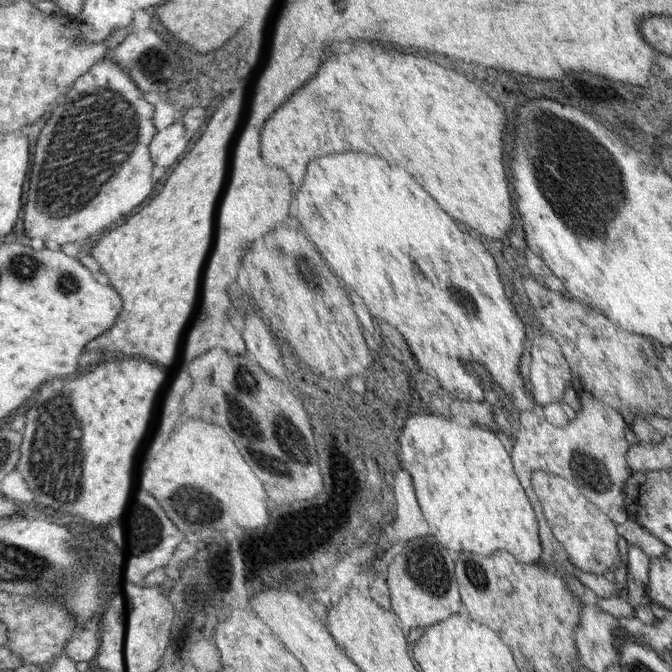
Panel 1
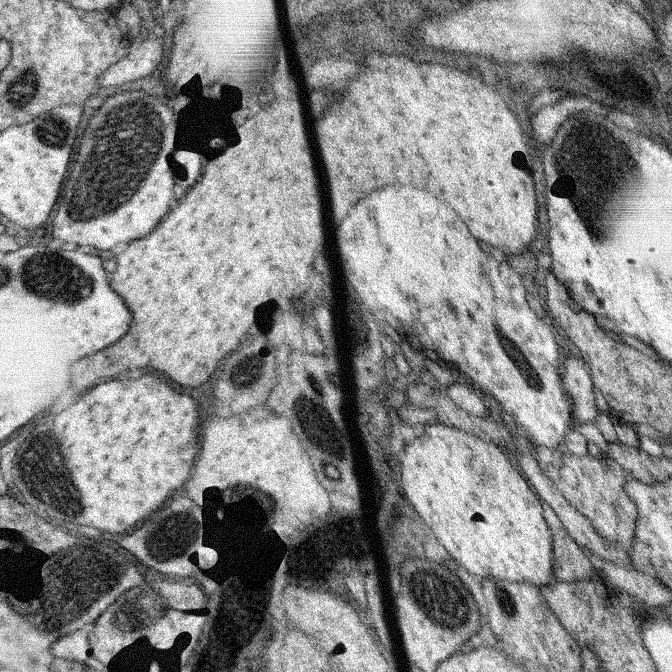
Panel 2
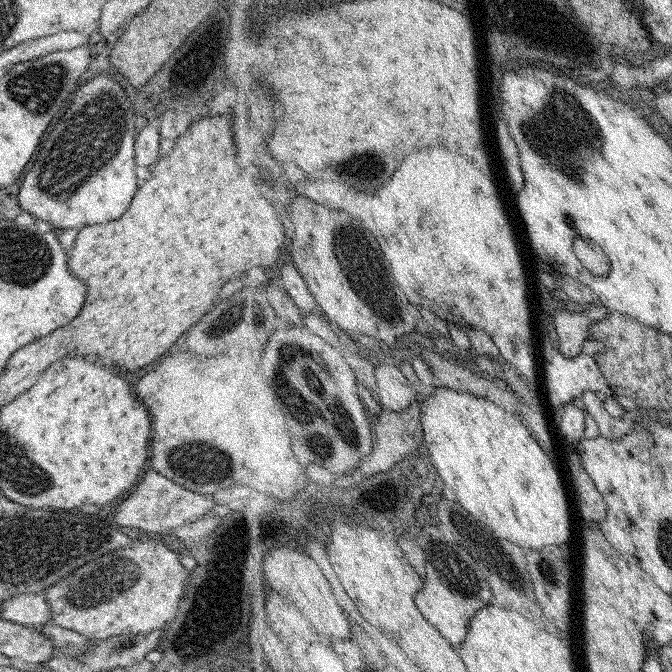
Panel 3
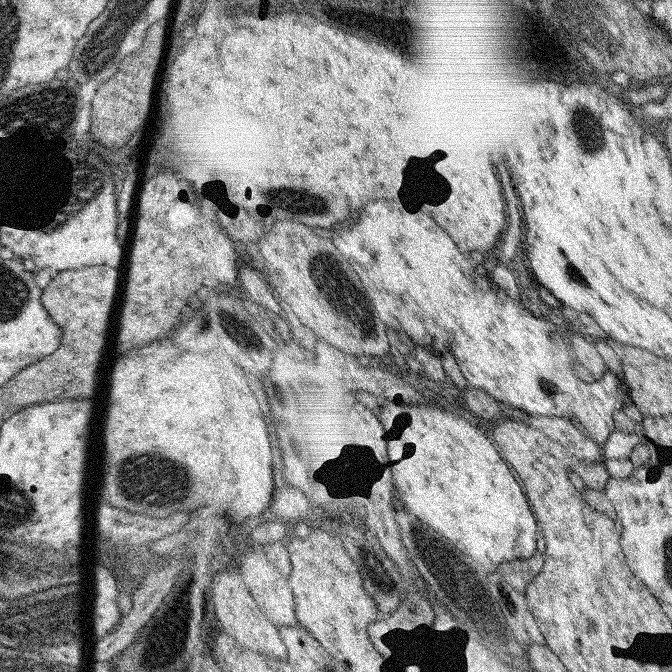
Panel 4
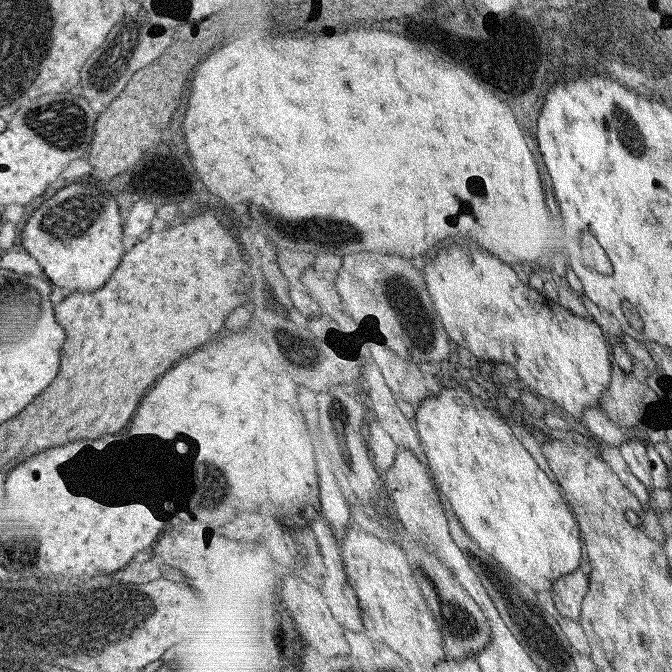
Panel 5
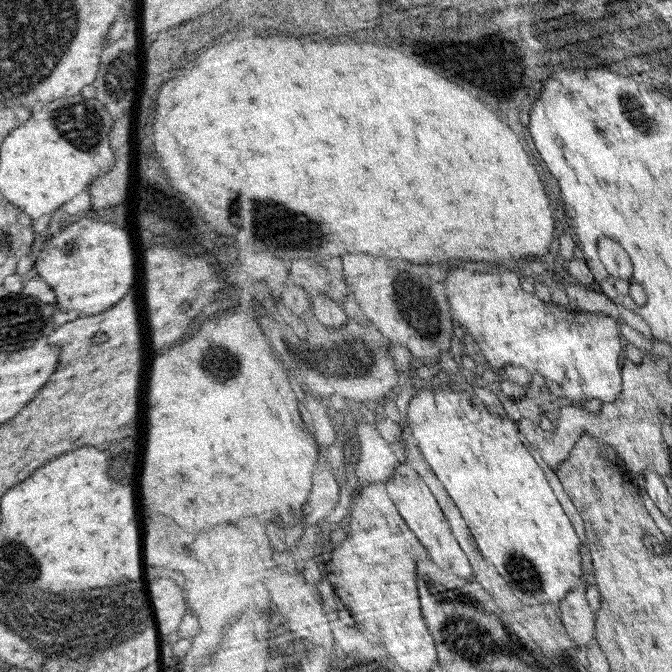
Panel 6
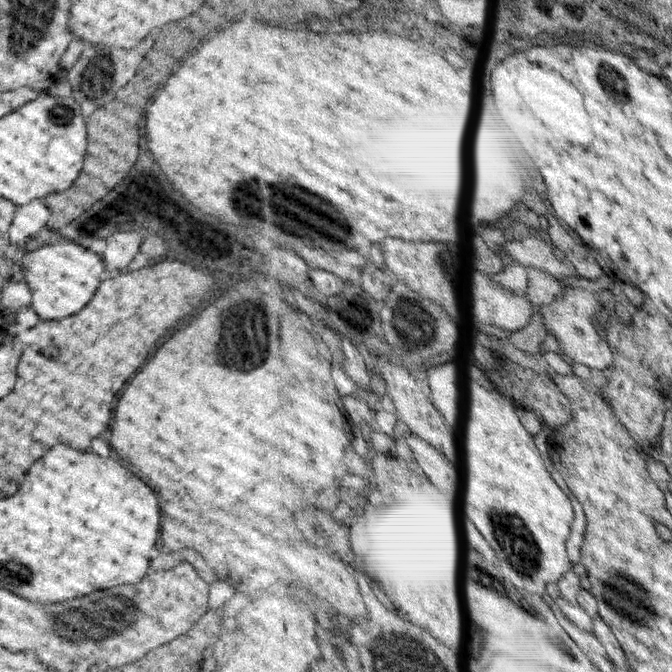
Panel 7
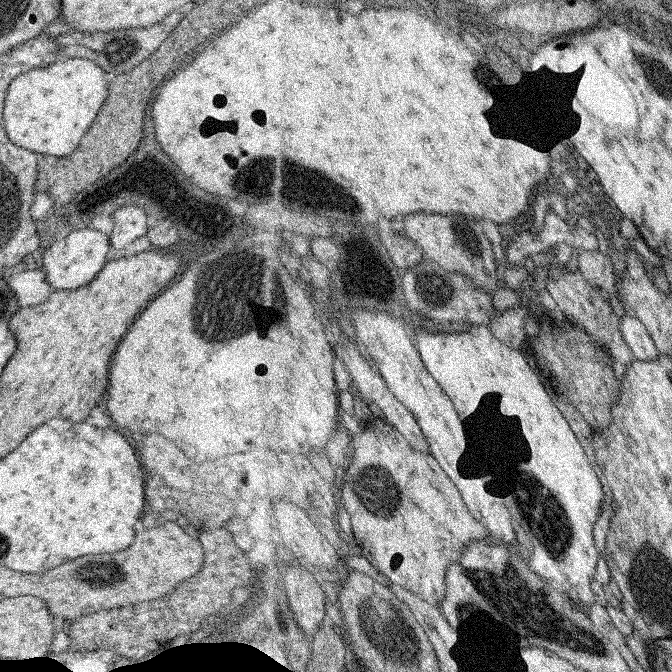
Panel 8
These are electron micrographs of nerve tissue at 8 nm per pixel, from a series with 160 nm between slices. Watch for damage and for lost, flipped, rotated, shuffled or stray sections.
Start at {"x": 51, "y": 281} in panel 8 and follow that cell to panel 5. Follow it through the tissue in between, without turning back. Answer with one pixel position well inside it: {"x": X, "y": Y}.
{"x": 76, "y": 237}

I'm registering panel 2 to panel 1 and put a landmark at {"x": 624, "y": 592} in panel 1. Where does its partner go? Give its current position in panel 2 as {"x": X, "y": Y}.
{"x": 658, "y": 629}

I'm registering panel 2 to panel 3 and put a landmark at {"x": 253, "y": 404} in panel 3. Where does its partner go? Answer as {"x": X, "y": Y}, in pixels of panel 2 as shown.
{"x": 295, "y": 438}

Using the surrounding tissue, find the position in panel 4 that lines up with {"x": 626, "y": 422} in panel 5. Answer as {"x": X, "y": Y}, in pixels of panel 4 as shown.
{"x": 605, "y": 413}

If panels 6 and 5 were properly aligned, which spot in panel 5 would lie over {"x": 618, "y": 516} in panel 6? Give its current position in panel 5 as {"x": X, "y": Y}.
{"x": 620, "y": 513}

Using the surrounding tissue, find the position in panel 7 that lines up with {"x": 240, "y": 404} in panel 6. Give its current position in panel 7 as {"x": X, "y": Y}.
{"x": 270, "y": 387}

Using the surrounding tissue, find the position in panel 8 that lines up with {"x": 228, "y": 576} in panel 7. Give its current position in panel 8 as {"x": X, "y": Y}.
{"x": 218, "y": 543}

